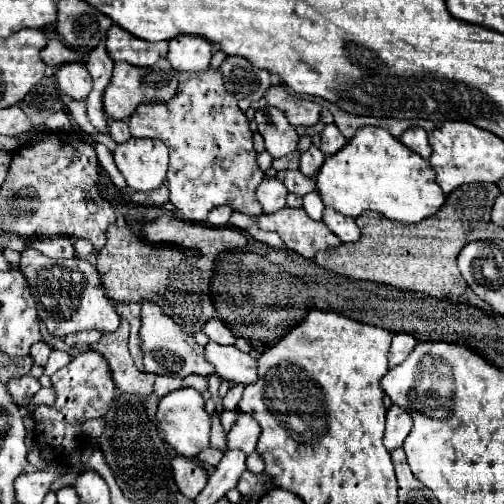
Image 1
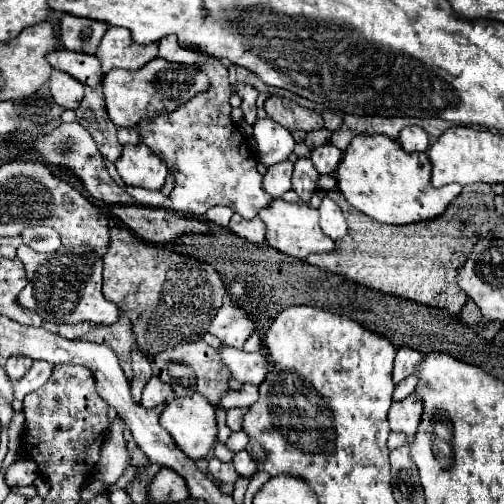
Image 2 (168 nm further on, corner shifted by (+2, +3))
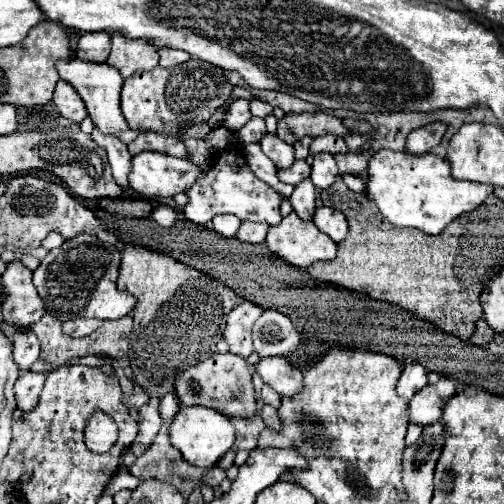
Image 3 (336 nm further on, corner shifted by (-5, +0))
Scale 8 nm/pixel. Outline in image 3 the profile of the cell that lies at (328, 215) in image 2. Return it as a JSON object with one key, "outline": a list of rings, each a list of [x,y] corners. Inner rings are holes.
{"outline":[[[320,206],[320,208],[316,208],[312,220],[314,220],[316,228],[320,228],[324,234],[328,234],[334,242],[340,242],[340,240],[346,238],[348,224],[346,224],[344,214],[340,210]]]}

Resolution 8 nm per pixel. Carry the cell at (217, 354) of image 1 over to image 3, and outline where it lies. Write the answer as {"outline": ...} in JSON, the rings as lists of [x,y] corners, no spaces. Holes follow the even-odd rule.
{"outline":[[[262,358],[254,370],[262,376],[264,384],[272,386],[280,396],[294,396],[304,388],[302,370],[292,366],[286,358]]]}

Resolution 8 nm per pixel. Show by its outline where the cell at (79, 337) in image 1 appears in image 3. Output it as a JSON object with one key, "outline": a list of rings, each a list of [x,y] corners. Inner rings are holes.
{"outline":[[[74,318],[64,322],[64,333],[74,338],[80,338],[92,334],[100,326],[100,320],[86,320],[86,318]]]}

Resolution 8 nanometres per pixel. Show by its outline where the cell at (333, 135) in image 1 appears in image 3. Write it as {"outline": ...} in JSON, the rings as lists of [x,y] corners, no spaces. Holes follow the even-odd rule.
{"outline":[[[320,152],[314,156],[314,164],[312,164],[312,184],[320,190],[330,188],[334,184],[338,176],[338,168],[336,168],[336,160],[330,152]]]}

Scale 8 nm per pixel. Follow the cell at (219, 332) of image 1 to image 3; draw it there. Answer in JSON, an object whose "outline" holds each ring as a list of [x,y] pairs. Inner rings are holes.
{"outline":[[[242,302],[230,312],[224,338],[232,354],[238,354],[242,358],[248,358],[252,354],[252,326],[260,314],[262,308],[252,302]]]}

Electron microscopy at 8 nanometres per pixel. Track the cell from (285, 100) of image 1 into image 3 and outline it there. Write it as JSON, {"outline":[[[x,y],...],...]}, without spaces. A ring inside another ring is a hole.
{"outline":[[[306,112],[306,114],[288,114],[278,122],[278,138],[294,144],[302,136],[322,136],[322,134],[352,134],[344,122],[326,112]]]}

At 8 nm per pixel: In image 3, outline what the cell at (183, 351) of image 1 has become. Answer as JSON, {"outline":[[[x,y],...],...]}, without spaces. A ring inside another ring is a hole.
{"outline":[[[216,354],[214,358],[198,362],[176,378],[176,394],[184,406],[206,406],[228,418],[252,418],[256,408],[256,390],[252,386],[252,368],[248,362],[234,354]]]}

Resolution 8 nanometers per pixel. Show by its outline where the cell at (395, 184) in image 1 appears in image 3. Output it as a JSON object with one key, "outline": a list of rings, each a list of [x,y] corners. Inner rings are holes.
{"outline":[[[380,150],[368,164],[370,178],[366,182],[366,194],[378,206],[378,210],[396,226],[418,228],[426,234],[440,234],[454,218],[484,204],[486,196],[494,192],[494,186],[468,184],[454,180],[446,158],[436,154],[408,154]]]}

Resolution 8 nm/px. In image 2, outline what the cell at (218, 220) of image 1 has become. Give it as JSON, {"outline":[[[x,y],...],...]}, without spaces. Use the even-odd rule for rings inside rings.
{"outline":[[[213,207],[213,209],[207,211],[205,219],[207,219],[207,221],[213,221],[213,223],[217,223],[217,225],[227,227],[231,215],[233,215],[233,211],[231,211],[229,207]]]}

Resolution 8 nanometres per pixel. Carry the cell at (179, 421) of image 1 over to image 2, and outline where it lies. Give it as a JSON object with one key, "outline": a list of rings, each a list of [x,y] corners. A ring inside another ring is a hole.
{"outline":[[[193,393],[187,397],[175,397],[169,403],[165,403],[165,409],[161,411],[161,425],[169,431],[175,445],[191,459],[207,457],[207,453],[211,451],[215,437],[217,437],[215,409],[201,393]]]}

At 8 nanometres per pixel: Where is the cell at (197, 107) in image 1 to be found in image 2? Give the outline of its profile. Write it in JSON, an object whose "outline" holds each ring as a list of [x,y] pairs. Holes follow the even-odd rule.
{"outline":[[[229,81],[213,83],[207,91],[197,93],[175,111],[137,123],[141,141],[155,153],[163,155],[167,167],[173,169],[175,187],[169,199],[171,209],[181,215],[203,217],[211,207],[225,205],[241,217],[253,219],[259,209],[271,201],[271,197],[261,189],[257,159],[251,155],[241,131],[231,119],[231,93],[233,89]]]}

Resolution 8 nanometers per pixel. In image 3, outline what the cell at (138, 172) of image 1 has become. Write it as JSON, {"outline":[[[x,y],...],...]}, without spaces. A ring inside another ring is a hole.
{"outline":[[[142,152],[132,158],[130,186],[144,198],[170,198],[190,190],[206,170],[186,158]]]}

